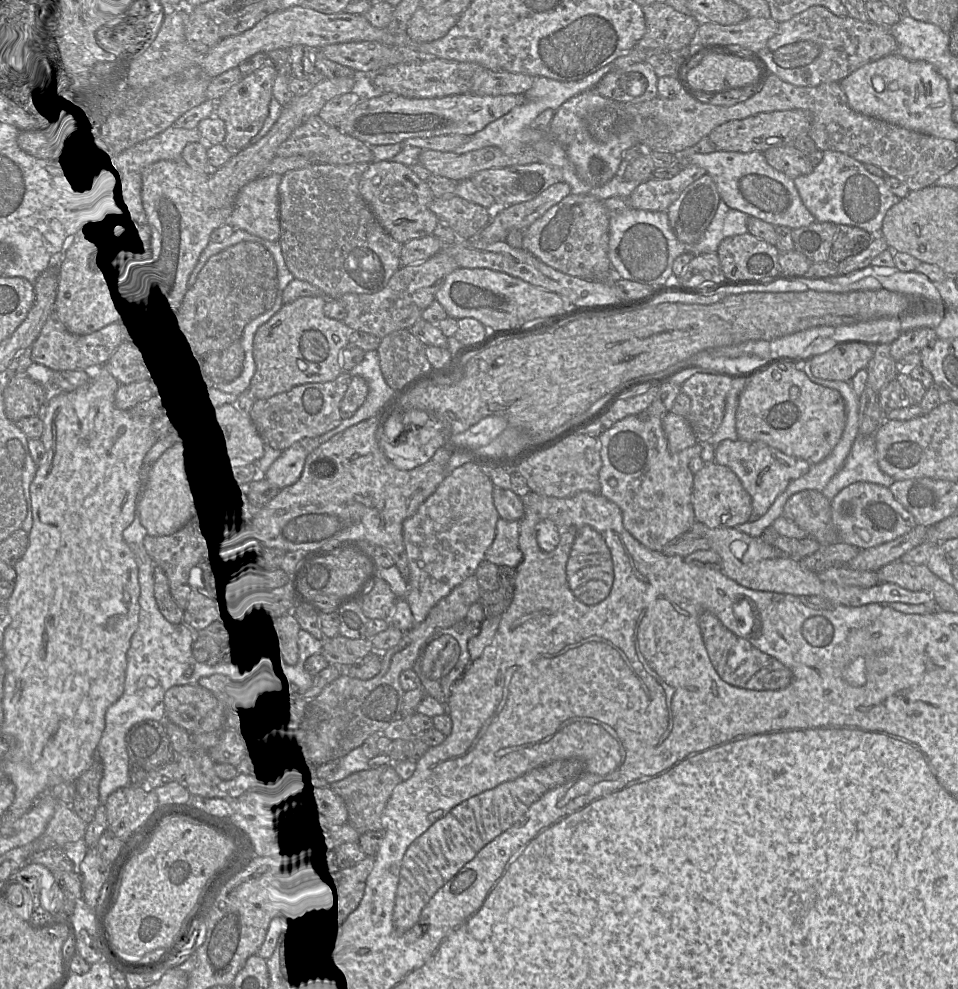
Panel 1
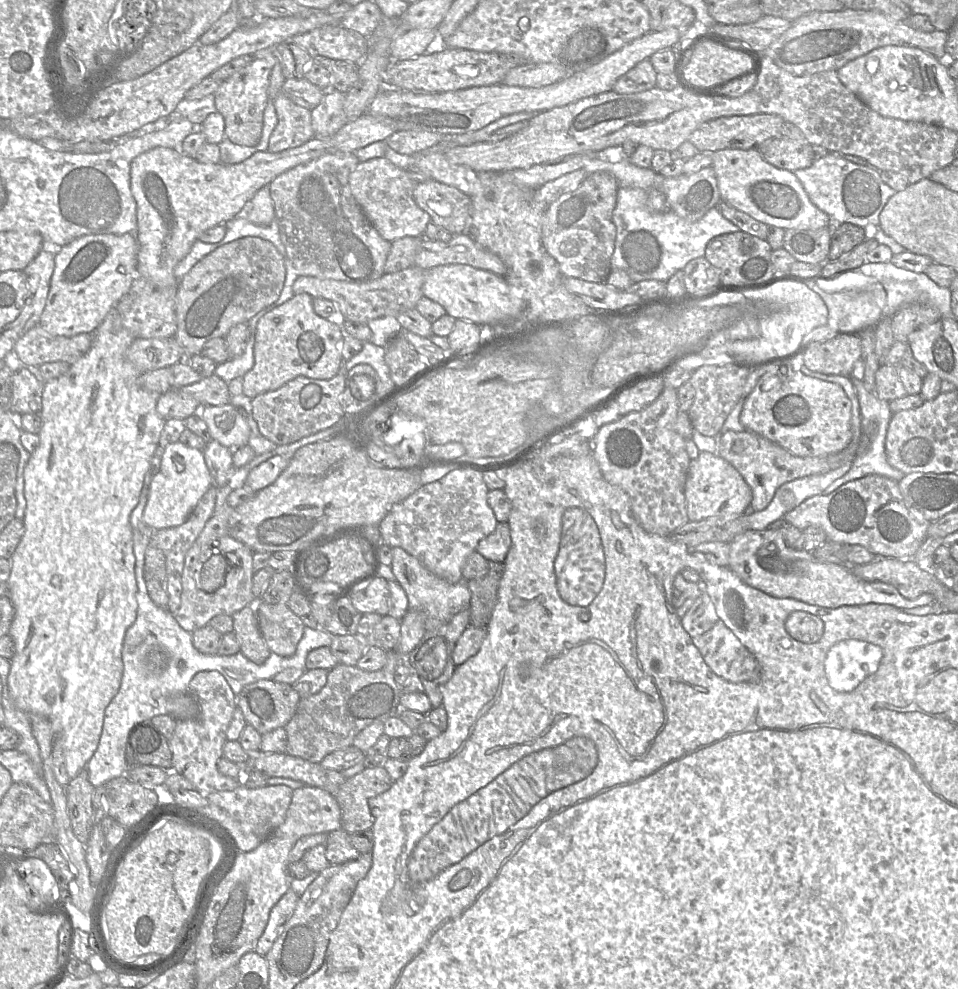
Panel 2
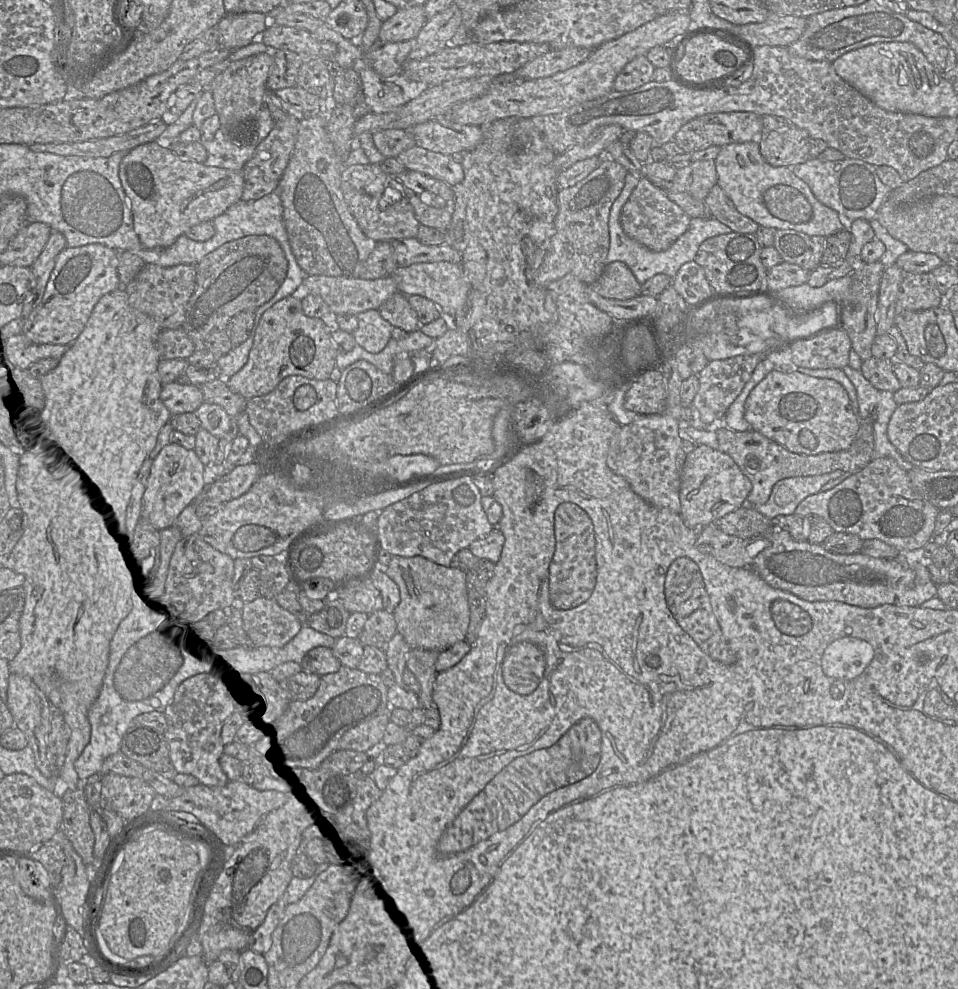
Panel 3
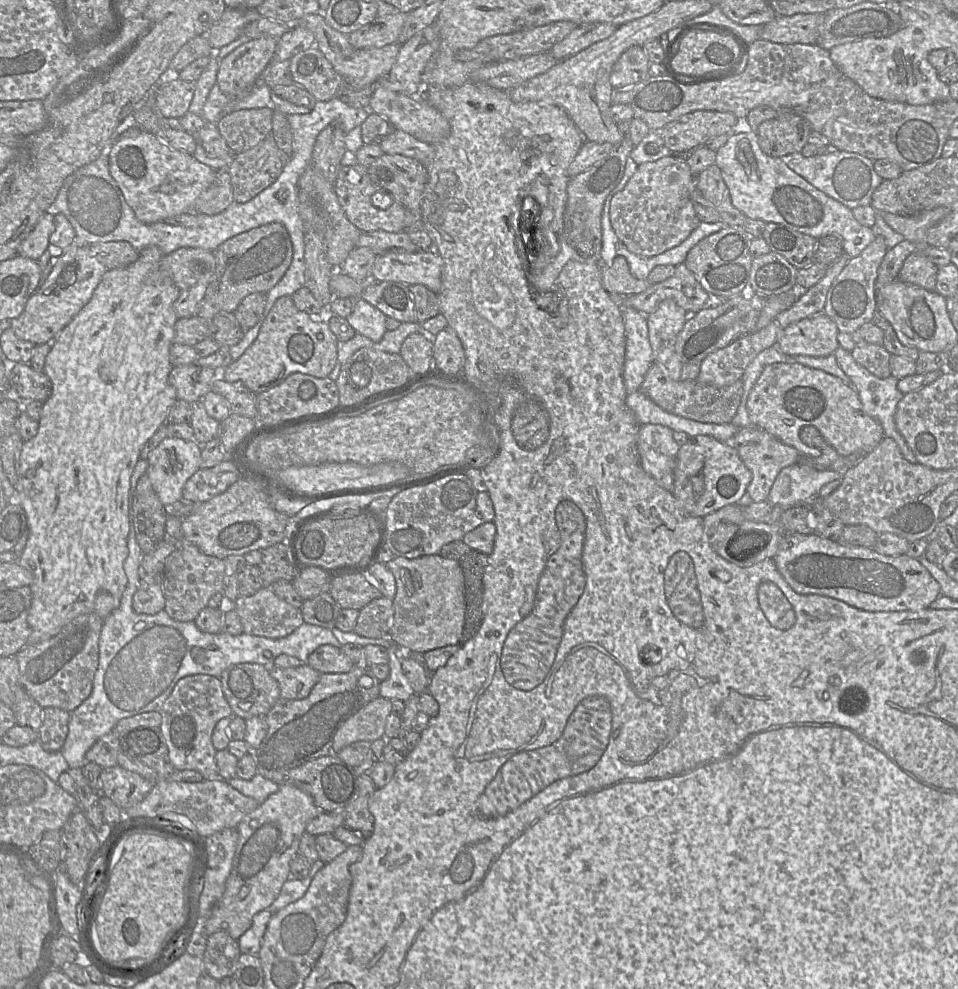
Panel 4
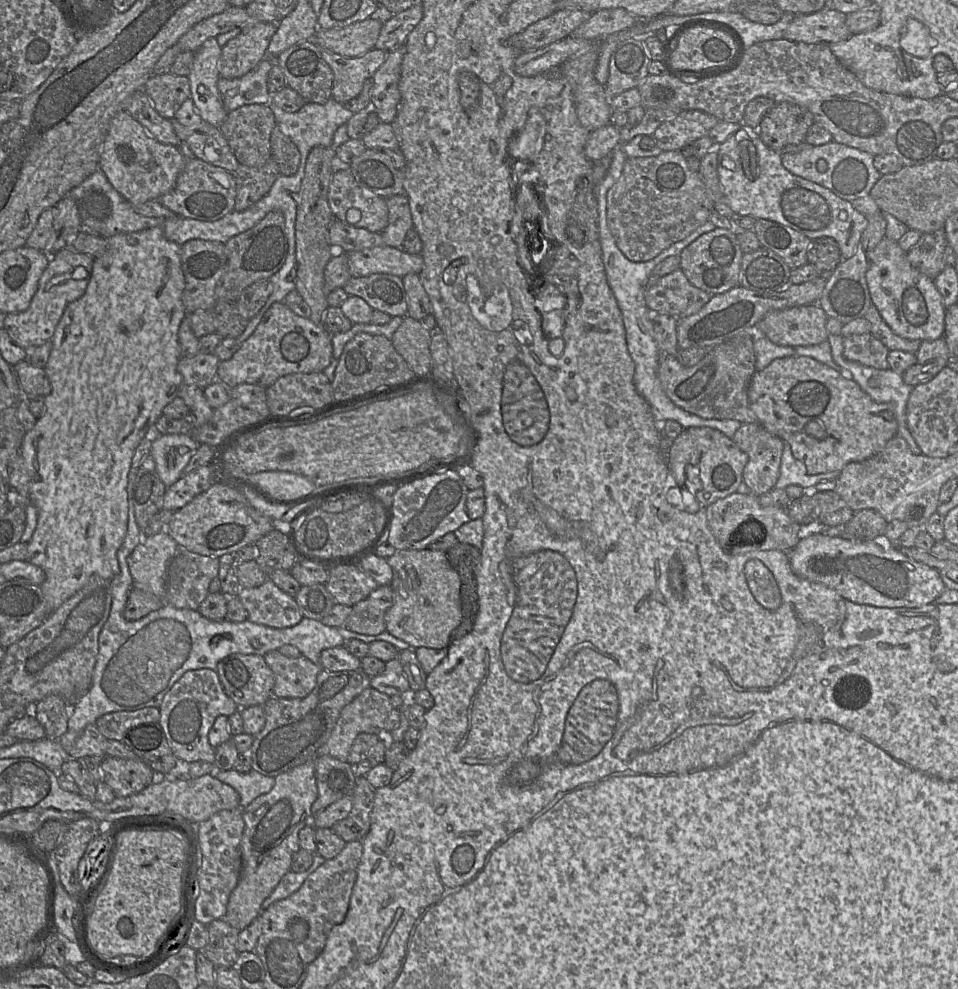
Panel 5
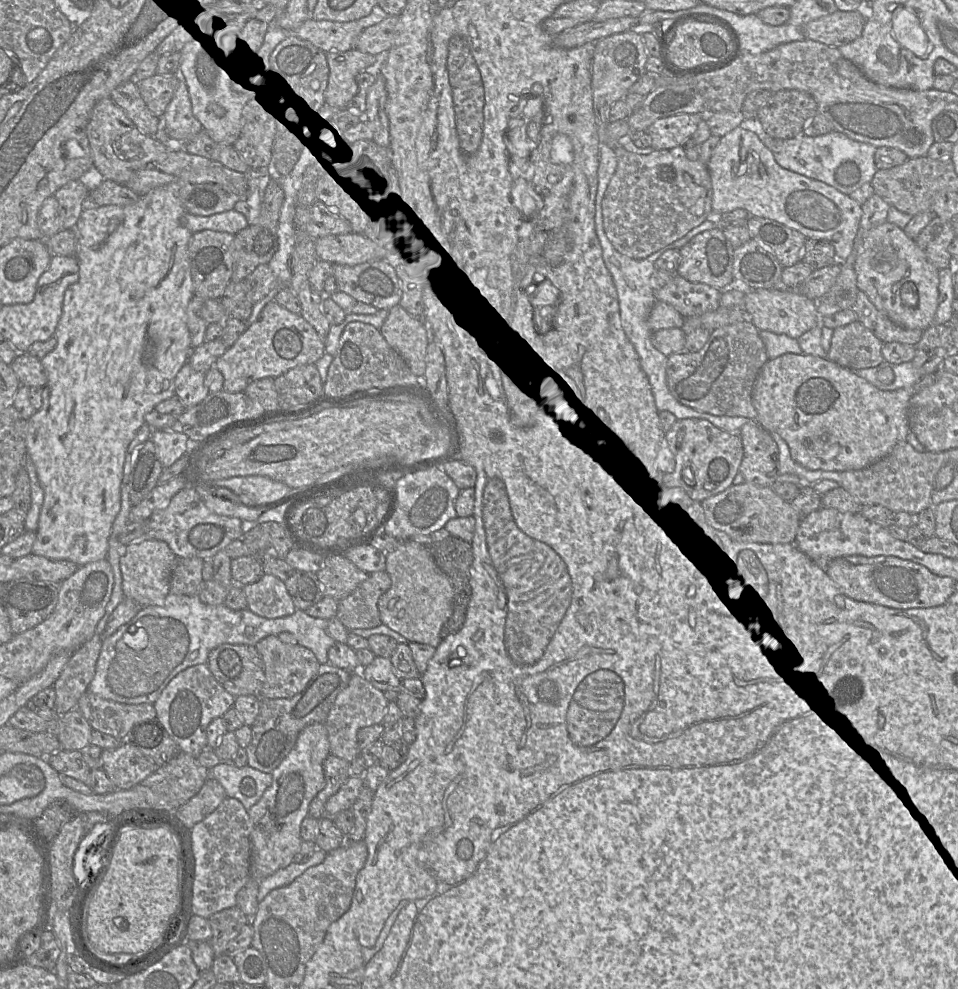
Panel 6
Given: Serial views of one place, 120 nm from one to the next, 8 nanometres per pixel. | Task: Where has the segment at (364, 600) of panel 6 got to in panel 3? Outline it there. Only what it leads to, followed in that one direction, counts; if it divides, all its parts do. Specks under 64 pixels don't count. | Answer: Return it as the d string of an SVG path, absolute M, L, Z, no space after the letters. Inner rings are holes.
M384 609L369 614L358 639L363 646L385 646L396 633L394 615Z

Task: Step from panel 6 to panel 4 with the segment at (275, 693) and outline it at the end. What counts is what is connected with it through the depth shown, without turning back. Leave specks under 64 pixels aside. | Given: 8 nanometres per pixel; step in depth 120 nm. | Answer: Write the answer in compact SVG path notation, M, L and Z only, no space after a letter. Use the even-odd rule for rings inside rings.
M307 663L290 668L273 666L270 674L279 684L280 698L282 699L306 698L321 675Z

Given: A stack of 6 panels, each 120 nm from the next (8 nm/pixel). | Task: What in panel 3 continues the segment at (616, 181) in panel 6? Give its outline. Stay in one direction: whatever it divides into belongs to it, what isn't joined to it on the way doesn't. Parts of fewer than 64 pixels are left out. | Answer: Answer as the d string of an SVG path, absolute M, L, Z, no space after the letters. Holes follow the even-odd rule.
M650 160L643 164L644 177L640 178L637 186L624 204L621 211L620 223L626 235L630 238L652 251L664 251L687 231L691 217L648 179L660 178L665 181L673 181L677 169L667 161L654 162Z

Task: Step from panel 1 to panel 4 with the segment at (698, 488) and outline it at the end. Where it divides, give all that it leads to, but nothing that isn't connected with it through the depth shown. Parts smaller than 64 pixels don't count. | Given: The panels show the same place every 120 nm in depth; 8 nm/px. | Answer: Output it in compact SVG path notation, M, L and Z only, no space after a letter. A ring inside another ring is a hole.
M710 435L691 436L679 446L673 474L672 493L681 508L702 518L726 505L737 504L751 481L751 472L730 442L721 442ZM697 475L703 477L704 489L700 494L694 492L691 481Z

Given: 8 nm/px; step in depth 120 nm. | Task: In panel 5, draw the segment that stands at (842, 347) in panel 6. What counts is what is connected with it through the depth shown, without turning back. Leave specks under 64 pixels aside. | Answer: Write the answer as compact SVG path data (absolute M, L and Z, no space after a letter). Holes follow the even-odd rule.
M854 334L843 339L843 355L847 360L876 369L888 369L889 349L872 334Z

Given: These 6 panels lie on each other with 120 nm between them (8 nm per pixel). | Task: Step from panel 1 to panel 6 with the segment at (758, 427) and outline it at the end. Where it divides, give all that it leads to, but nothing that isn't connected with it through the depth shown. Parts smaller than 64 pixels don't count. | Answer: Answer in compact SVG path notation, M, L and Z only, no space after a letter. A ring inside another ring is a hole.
M786 353L769 359L760 369L752 389L756 421L769 433L777 433L788 445L791 458L809 470L860 470L883 459L900 442L907 441L910 431L910 399L939 379L939 370L926 375L915 385L895 391L883 391L828 358L809 354Z

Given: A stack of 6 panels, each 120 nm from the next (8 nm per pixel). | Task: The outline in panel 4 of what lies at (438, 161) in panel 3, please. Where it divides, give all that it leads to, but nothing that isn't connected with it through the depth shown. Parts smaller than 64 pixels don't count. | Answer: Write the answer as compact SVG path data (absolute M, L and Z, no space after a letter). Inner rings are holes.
M392 130L389 135L377 142L384 154L399 154L413 158L423 164L434 157L433 145L419 141L402 130Z

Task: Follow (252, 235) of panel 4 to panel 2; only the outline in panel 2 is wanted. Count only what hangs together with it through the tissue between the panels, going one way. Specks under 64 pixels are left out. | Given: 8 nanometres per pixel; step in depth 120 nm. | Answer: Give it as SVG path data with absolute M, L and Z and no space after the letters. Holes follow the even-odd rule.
M246 236L239 238L228 244L218 247L210 254L202 258L197 262L193 268L179 281L178 293L176 296L176 319L177 319L177 331L174 338L184 351L184 358L187 359L193 355L199 354L204 344L212 338L225 337L229 330L239 323L247 323L253 316L255 316L262 309L273 304L280 296L280 293L284 286L286 277L286 268L284 265L283 257L278 252L276 247L269 241L261 239L259 237Z

